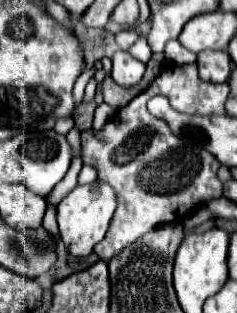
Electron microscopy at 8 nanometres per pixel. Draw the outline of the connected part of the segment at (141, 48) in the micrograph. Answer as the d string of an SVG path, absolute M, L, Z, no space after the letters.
M141 36L139 42L135 42L135 46L129 48L129 52L131 52L135 58L139 58L141 62L149 62L149 58L151 58L151 48L147 46L145 36Z

